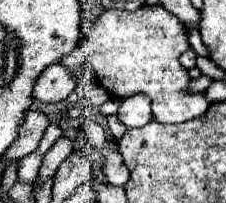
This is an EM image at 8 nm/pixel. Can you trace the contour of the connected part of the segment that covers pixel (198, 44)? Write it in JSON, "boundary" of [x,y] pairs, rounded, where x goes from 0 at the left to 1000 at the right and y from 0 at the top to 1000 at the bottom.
{"boundary":[[[814,133],[814,143],[823,143],[823,172],[832,172],[832,202],[841,202],[841,232],[850,232],[876,271],[920,271],[920,251],[903,251],[912,232],[903,232],[885,172],[876,172],[876,163],[850,163],[841,133]]]}

